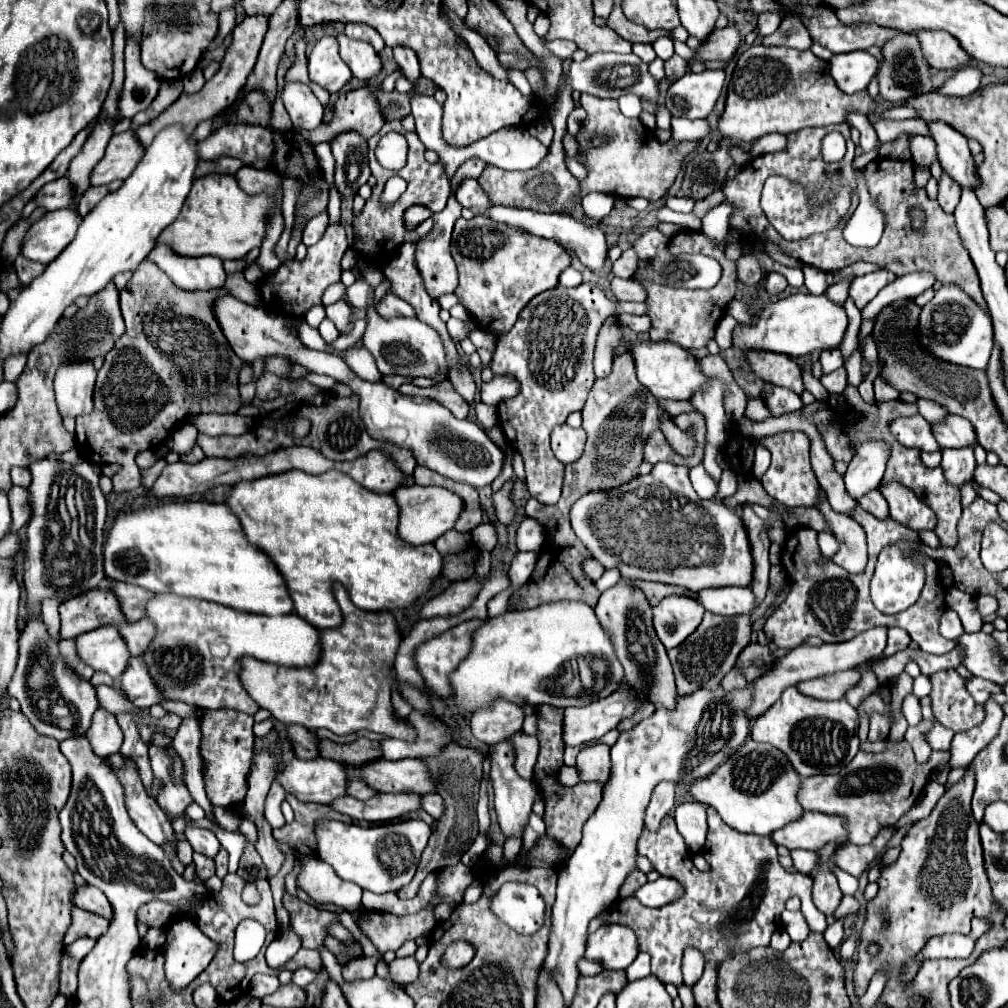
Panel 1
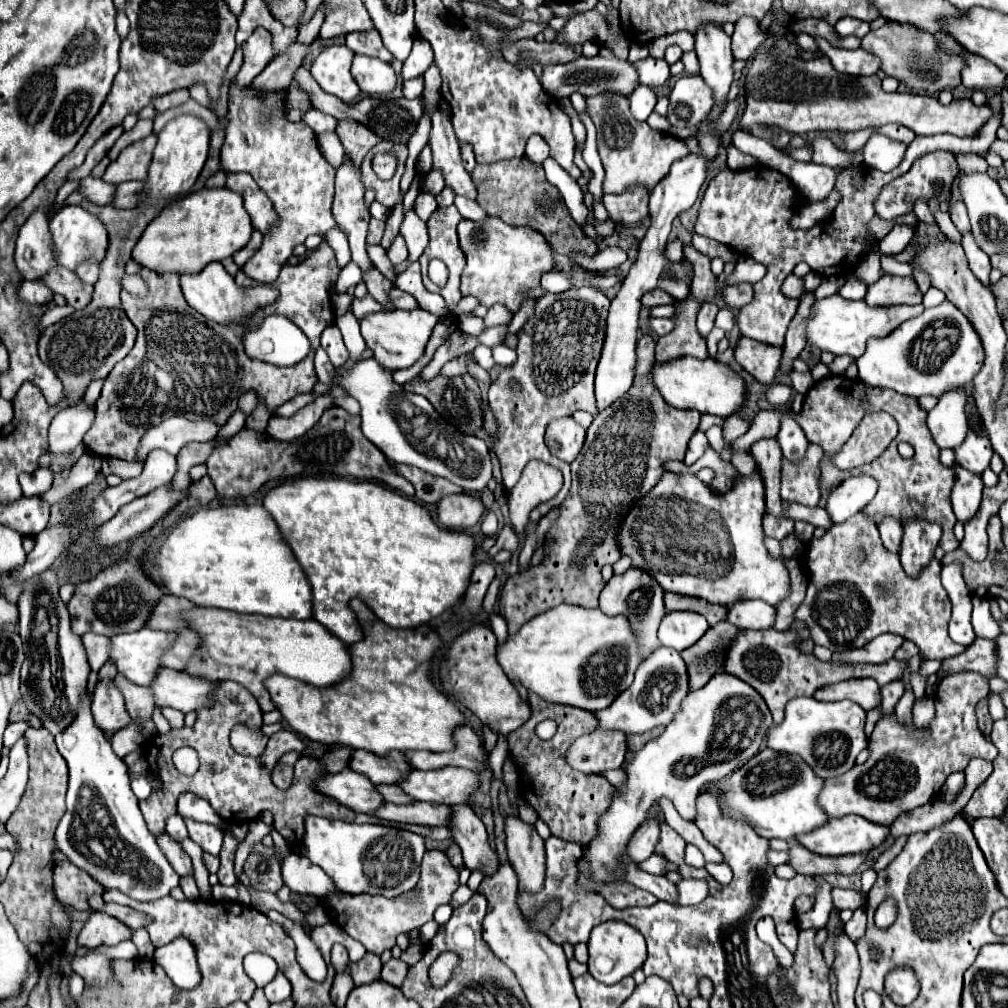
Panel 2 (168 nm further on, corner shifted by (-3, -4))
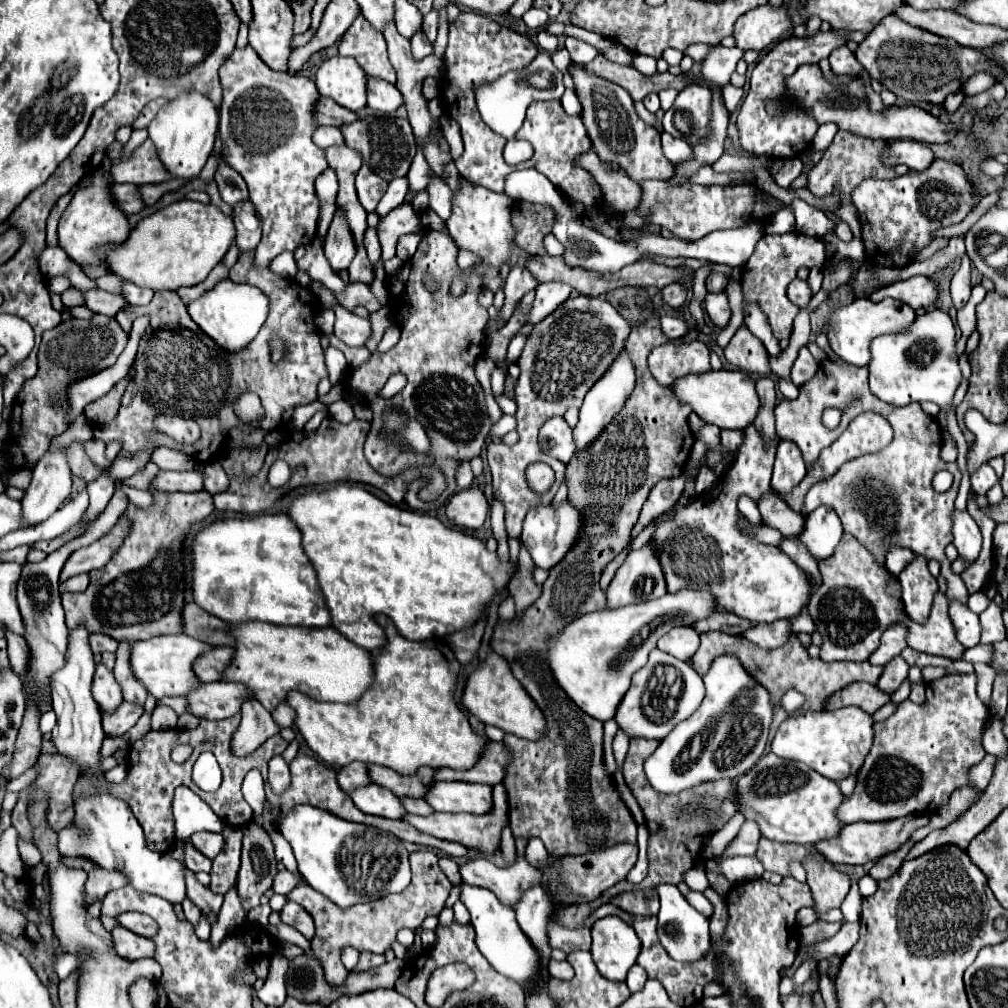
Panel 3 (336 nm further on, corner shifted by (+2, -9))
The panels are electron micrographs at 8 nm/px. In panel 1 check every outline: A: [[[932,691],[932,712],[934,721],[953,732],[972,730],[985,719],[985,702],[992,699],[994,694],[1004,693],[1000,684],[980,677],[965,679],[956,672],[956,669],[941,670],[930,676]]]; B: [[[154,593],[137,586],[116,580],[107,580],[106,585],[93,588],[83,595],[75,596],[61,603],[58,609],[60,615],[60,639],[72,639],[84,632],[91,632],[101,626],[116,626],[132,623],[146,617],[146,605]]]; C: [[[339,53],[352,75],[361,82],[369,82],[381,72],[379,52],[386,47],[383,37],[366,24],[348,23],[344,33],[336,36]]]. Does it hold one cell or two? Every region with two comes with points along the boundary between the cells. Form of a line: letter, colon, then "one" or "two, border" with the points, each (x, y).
A: two, border (966, 679), (965, 686), (968, 693), (978, 704), (983, 705)
B: two, border (106, 584), (118, 600), (119, 610), (128, 622)
C: two, border (344, 32), (348, 37), (366, 41), (377, 53)

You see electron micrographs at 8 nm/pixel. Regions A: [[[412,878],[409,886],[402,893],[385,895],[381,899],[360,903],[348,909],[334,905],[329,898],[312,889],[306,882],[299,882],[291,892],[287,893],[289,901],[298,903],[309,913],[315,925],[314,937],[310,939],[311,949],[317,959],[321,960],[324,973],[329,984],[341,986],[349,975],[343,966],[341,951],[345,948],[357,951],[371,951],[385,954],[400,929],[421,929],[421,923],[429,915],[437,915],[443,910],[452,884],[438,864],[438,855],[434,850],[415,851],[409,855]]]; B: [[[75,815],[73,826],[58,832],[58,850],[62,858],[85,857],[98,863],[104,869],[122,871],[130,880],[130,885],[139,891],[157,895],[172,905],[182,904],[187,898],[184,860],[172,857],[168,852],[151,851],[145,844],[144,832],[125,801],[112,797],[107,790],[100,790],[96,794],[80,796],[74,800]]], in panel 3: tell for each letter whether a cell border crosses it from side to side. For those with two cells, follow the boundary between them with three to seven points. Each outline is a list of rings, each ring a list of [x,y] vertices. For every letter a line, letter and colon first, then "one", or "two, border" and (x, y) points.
A: one
B: one

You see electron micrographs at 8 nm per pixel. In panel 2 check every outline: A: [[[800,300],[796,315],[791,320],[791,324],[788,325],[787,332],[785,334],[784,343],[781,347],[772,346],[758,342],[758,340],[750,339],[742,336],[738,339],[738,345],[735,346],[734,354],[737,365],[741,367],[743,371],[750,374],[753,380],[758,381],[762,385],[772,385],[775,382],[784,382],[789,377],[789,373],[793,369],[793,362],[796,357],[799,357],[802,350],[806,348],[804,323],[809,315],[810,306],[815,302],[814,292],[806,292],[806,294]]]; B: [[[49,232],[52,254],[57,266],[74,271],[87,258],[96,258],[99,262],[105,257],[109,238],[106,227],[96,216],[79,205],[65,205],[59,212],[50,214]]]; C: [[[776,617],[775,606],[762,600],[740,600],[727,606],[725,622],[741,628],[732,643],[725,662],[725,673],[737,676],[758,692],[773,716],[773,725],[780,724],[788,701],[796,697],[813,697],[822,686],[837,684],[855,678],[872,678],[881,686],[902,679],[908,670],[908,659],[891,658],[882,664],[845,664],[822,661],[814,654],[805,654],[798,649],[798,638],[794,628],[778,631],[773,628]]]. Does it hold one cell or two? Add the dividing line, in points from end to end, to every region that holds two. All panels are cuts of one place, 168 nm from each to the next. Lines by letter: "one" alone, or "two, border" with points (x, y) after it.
A: two, border (782, 346), (782, 357), (778, 364), (776, 381)
B: one
C: two, border (772, 627), (756, 629), (741, 630)

